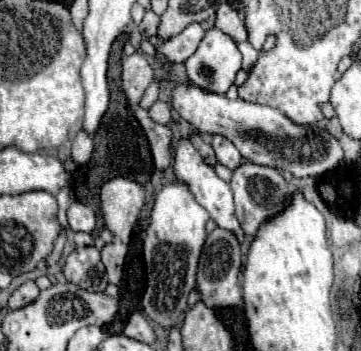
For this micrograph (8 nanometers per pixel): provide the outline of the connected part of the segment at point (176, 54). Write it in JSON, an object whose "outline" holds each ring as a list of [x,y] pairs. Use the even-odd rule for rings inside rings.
{"outline":[[[193,22],[179,36],[163,42],[157,50],[161,54],[165,54],[173,64],[183,64],[197,50],[203,34],[205,34],[205,30],[201,28],[201,24]]]}

